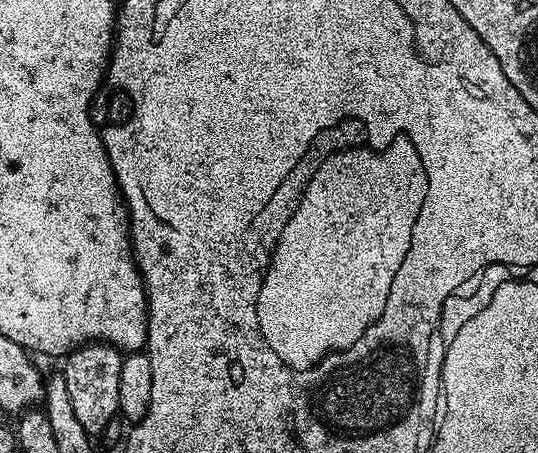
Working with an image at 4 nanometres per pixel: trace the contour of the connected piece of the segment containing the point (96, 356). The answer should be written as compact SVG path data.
M100 342L84 344L64 357L63 375L67 382L67 394L71 394L71 407L75 409L83 430L91 434L100 434L103 426L119 415L119 370L122 359L122 353L113 345Z

